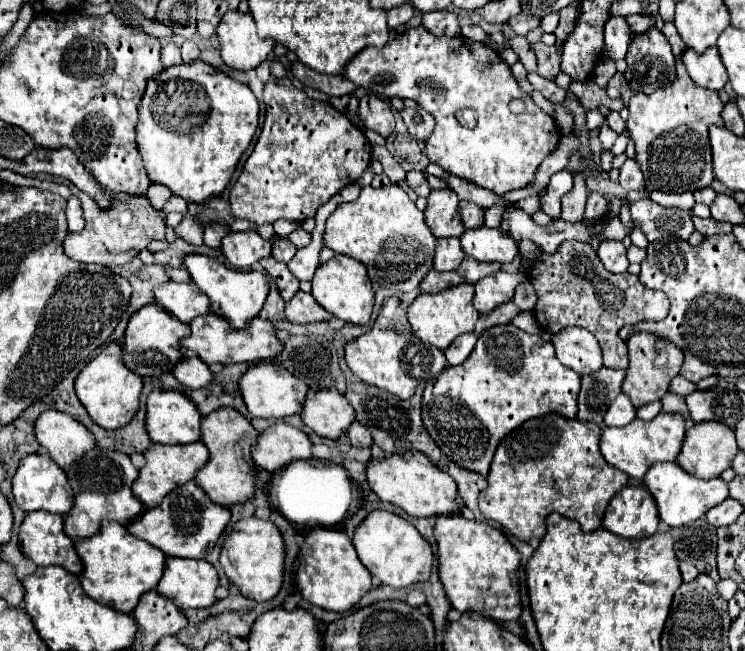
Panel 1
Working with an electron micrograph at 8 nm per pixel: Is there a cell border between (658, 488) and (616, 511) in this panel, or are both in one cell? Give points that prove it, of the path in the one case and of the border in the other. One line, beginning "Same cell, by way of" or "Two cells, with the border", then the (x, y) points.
Two cells, with the border (641, 483), (648, 490), (648, 495), (651, 495), (652, 499), (655, 500), (656, 511), (658, 511), (660, 520)

